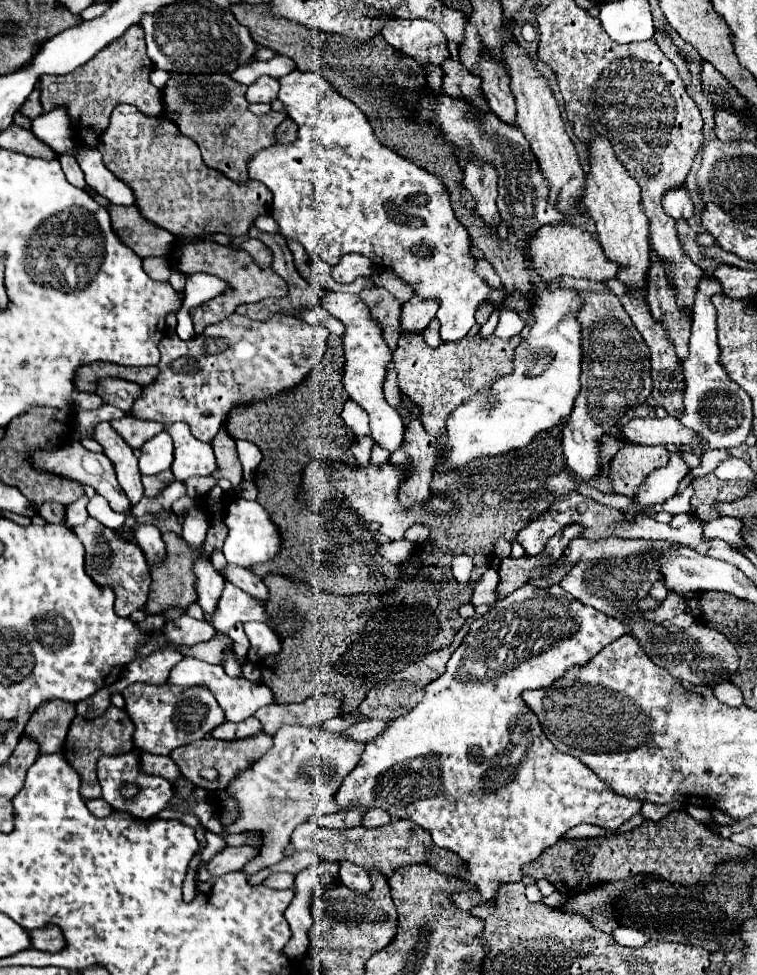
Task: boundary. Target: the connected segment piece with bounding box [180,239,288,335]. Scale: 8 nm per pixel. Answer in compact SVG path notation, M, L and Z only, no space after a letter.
M196 239L196 241L186 241L184 245L184 251L182 251L182 267L180 267L186 275L190 273L212 273L224 281L228 281L230 289L216 297L216 299L210 299L206 303L202 303L200 307L192 309L190 311L190 317L192 317L192 323L194 323L194 331L196 335L200 335L204 331L206 325L212 325L212 323L218 323L222 321L224 317L232 315L234 309L242 303L258 303L266 297L284 297L288 295L288 285L286 281L276 275L272 269L260 269L252 257L242 251L242 249L236 249L236 247L226 247L226 245L218 245L210 239Z

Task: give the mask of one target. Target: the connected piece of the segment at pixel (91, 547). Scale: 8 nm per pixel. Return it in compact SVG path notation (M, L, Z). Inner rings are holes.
M88 517L86 523L76 525L74 533L86 549L86 573L90 573L98 585L114 587L116 613L120 617L130 617L136 609L144 607L150 589L150 567L140 547L130 541L122 541L114 529L102 525L94 517Z

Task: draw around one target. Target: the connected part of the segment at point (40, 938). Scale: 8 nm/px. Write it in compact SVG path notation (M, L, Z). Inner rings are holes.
M46 925L42 929L28 929L30 943L34 949L40 951L60 951L64 947L62 931L54 925Z

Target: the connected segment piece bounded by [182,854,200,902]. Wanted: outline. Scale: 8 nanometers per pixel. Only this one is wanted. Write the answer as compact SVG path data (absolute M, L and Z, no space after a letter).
M196 854L194 859L192 859L192 861L190 862L187 875L185 877L182 886L183 899L186 902L192 901L196 896L194 879L196 875L196 869L199 866L199 863L200 863L200 856L199 854Z

